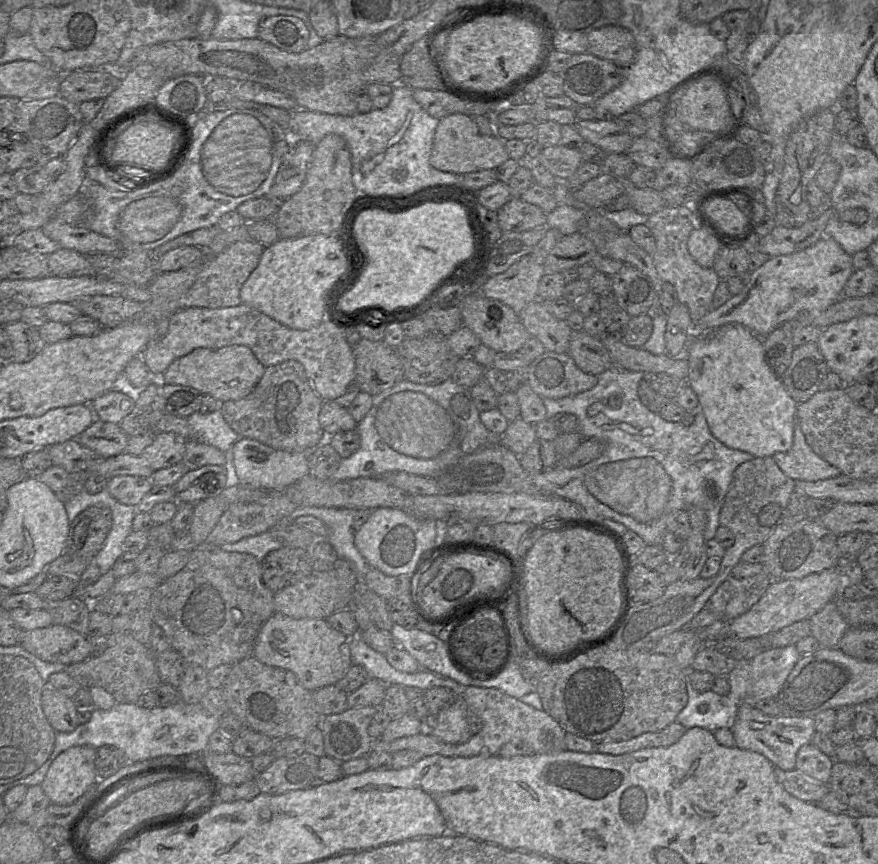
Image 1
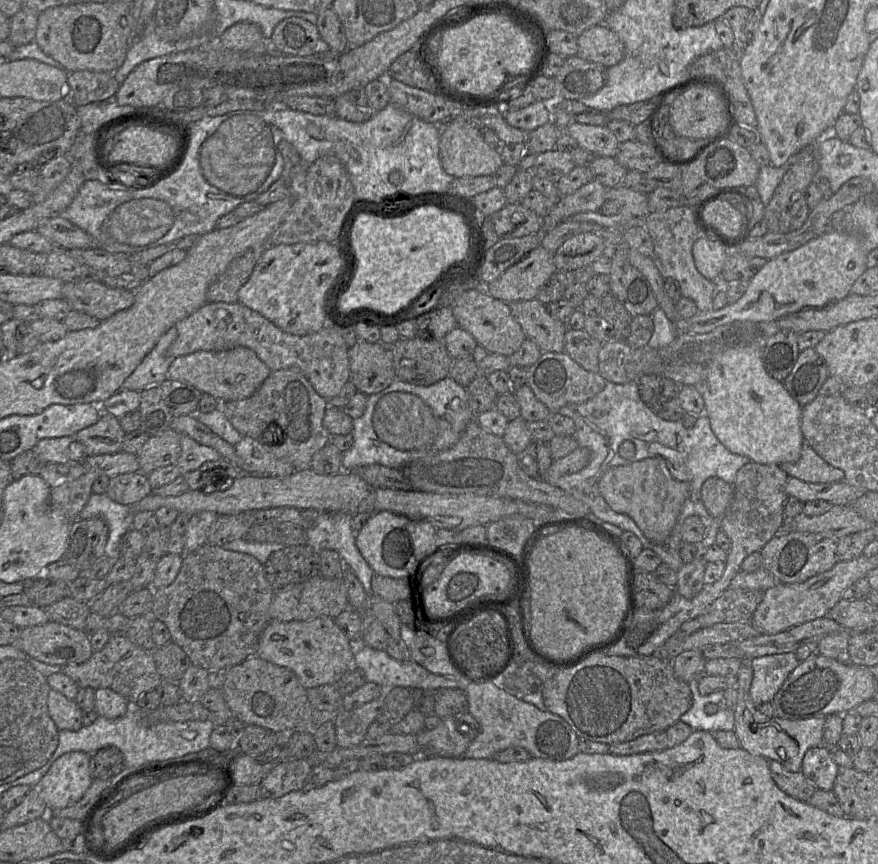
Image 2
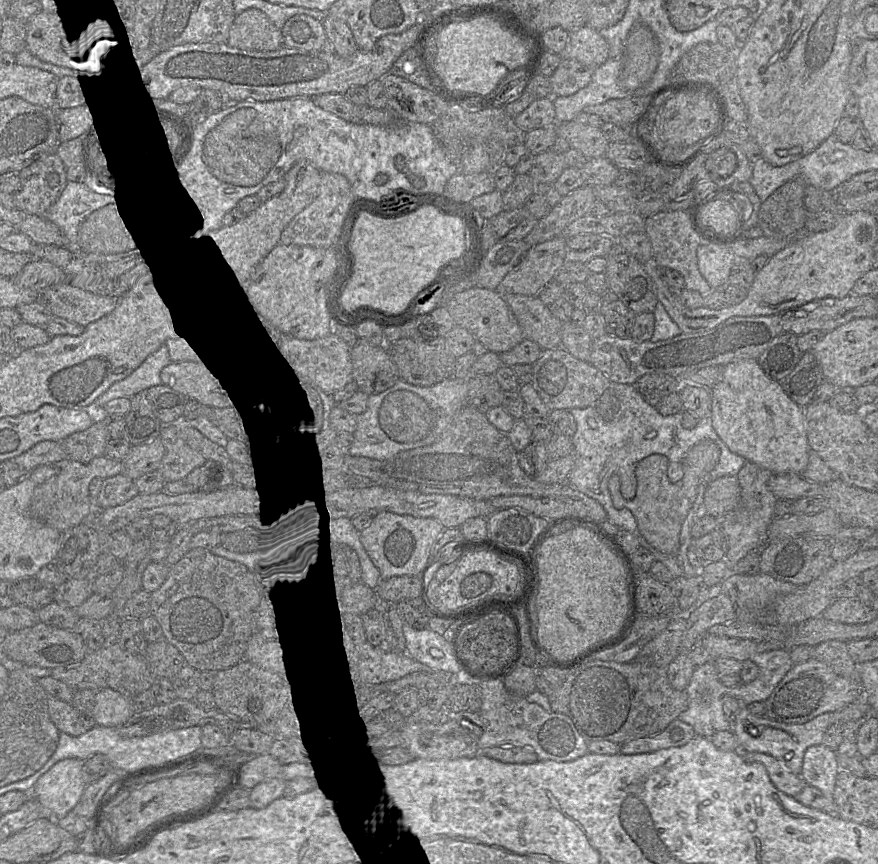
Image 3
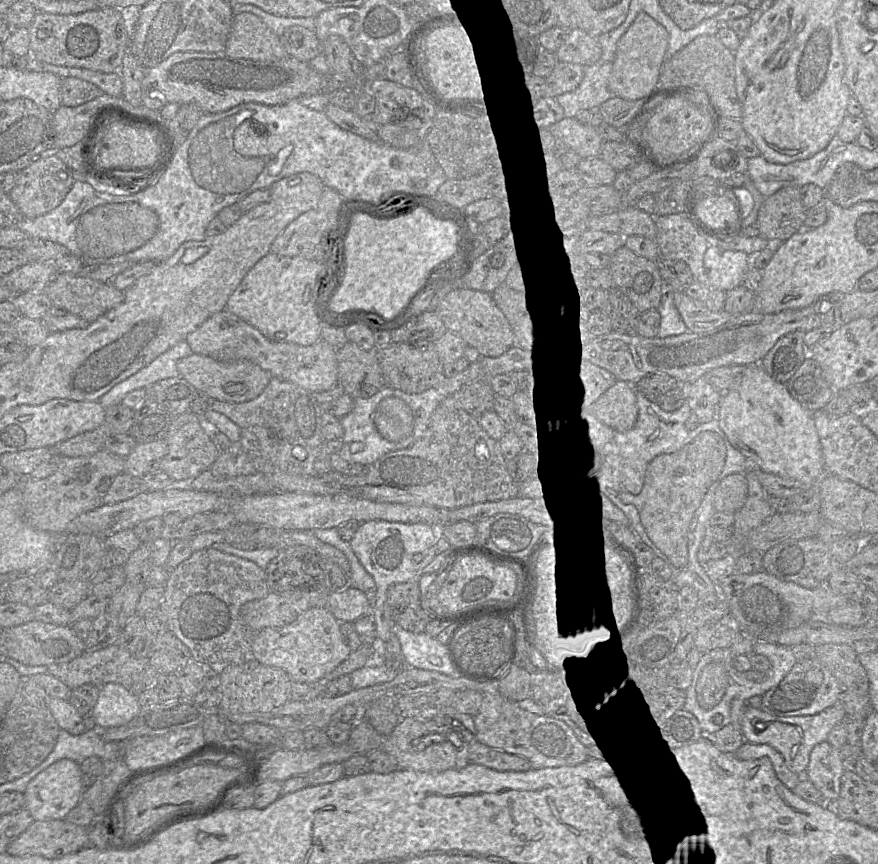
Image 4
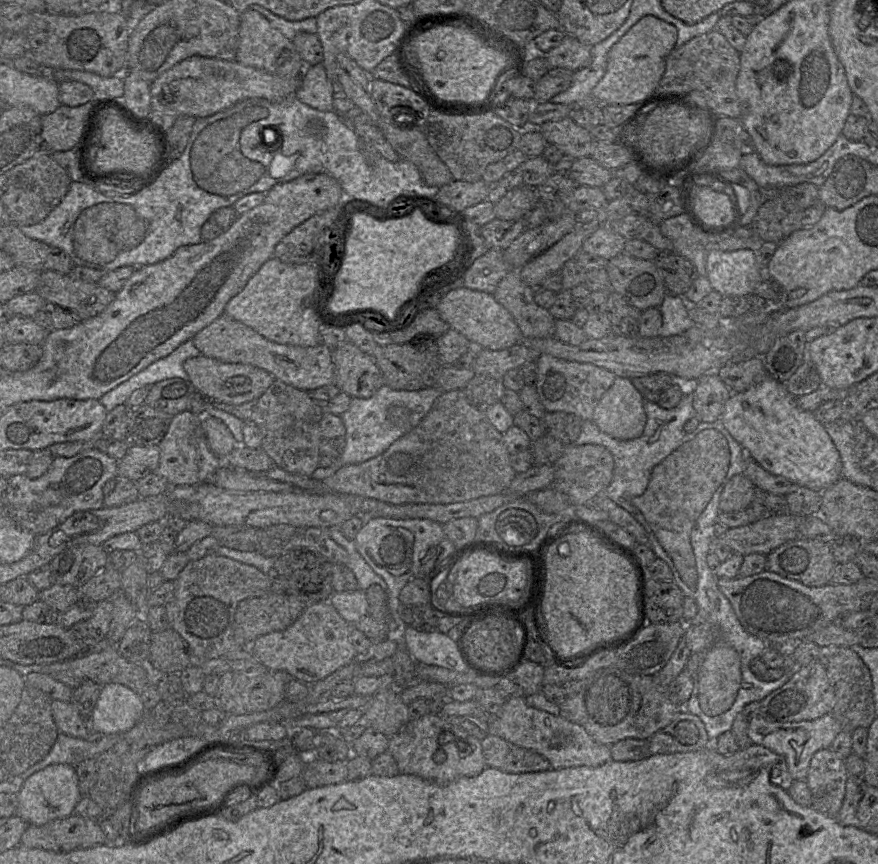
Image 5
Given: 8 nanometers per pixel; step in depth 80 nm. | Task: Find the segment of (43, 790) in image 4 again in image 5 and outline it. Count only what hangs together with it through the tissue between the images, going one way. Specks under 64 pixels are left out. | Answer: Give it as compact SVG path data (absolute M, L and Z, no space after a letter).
M53 764L30 776L17 794L18 807L16 815L29 825L43 825L59 818L66 818L74 809L82 795L78 786L75 766Z

